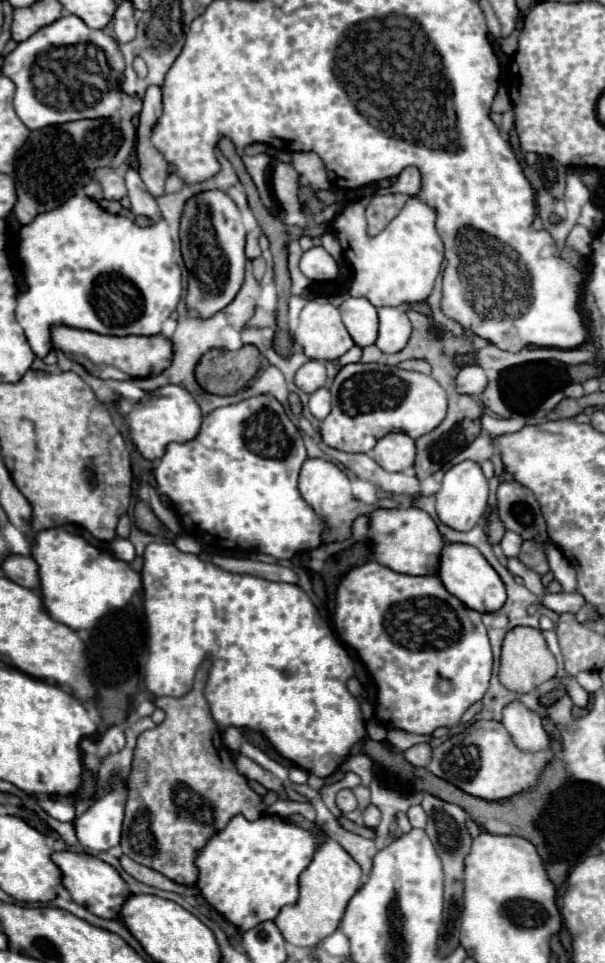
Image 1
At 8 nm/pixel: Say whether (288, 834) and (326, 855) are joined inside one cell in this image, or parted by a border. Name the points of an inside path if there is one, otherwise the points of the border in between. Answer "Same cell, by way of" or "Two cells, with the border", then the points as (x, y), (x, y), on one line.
Two cells, with the border (297, 902), (300, 896), (300, 875), (307, 870), (313, 856), (315, 856), (315, 852), (319, 850), (323, 840), (328, 835)

